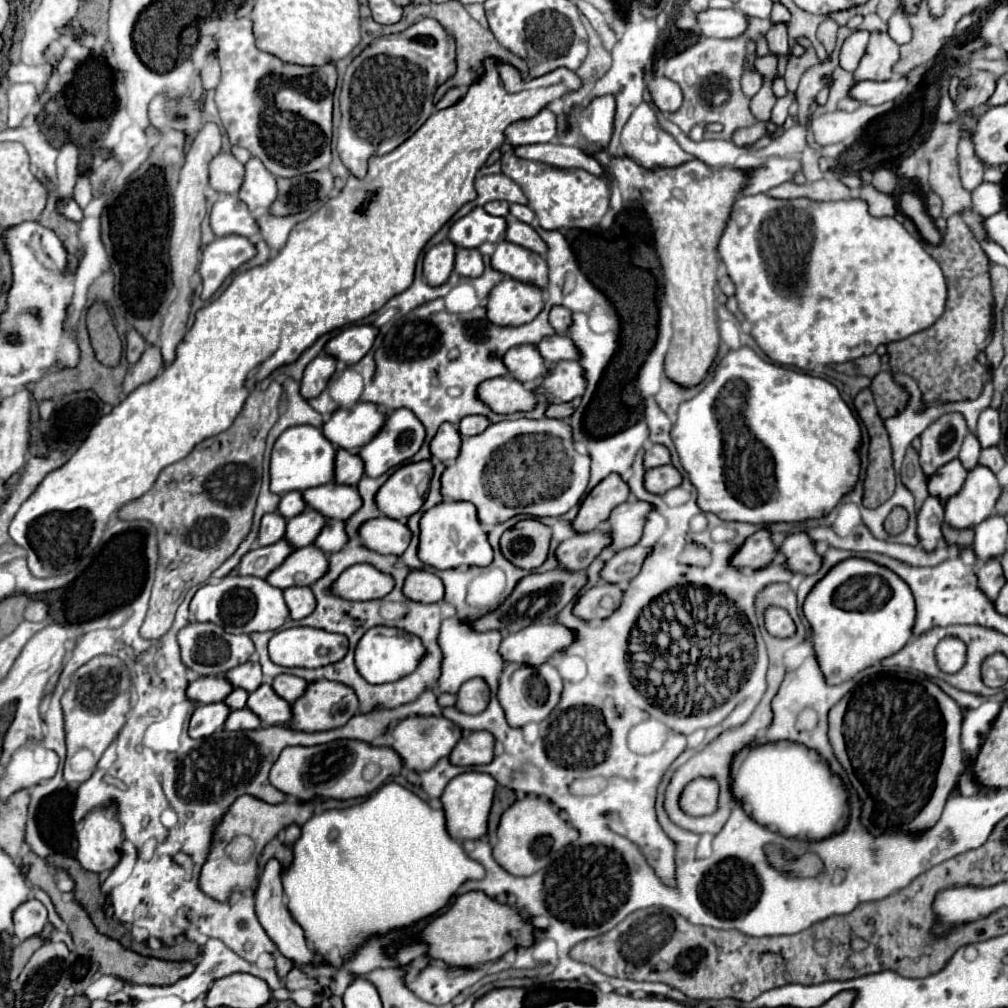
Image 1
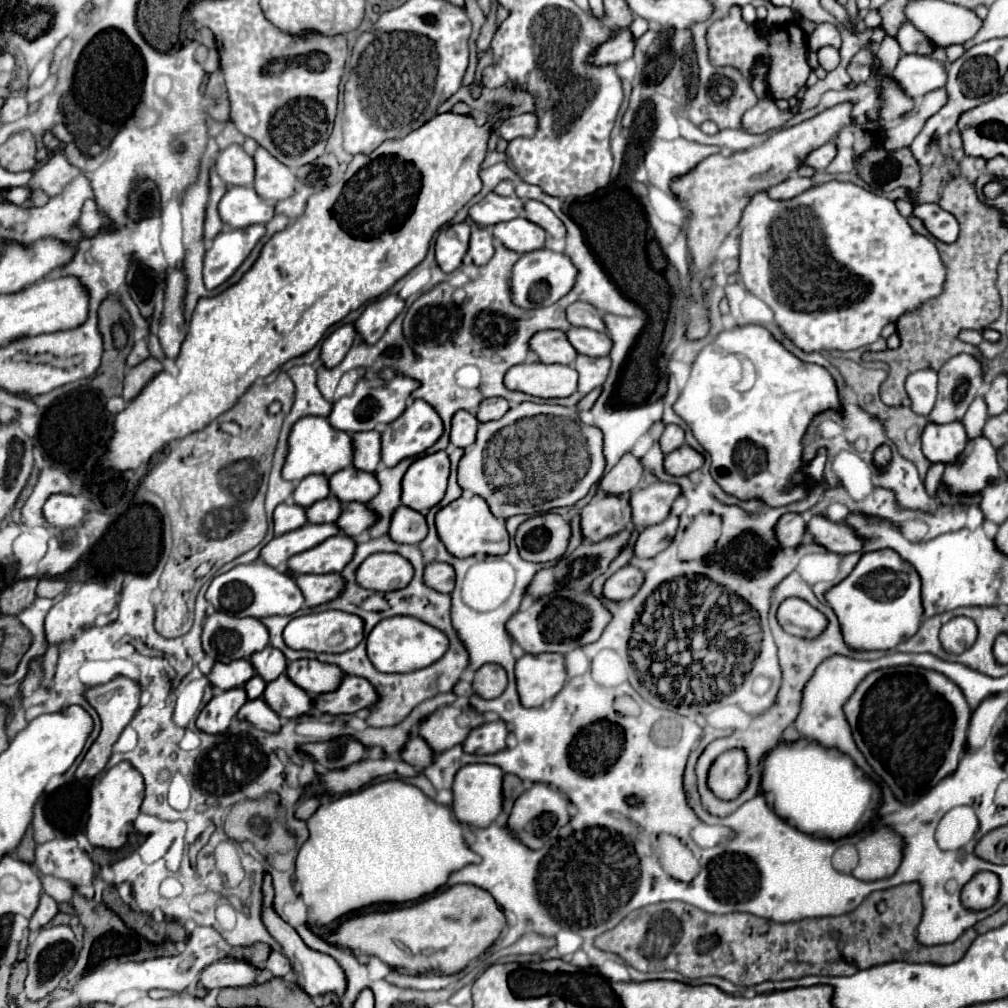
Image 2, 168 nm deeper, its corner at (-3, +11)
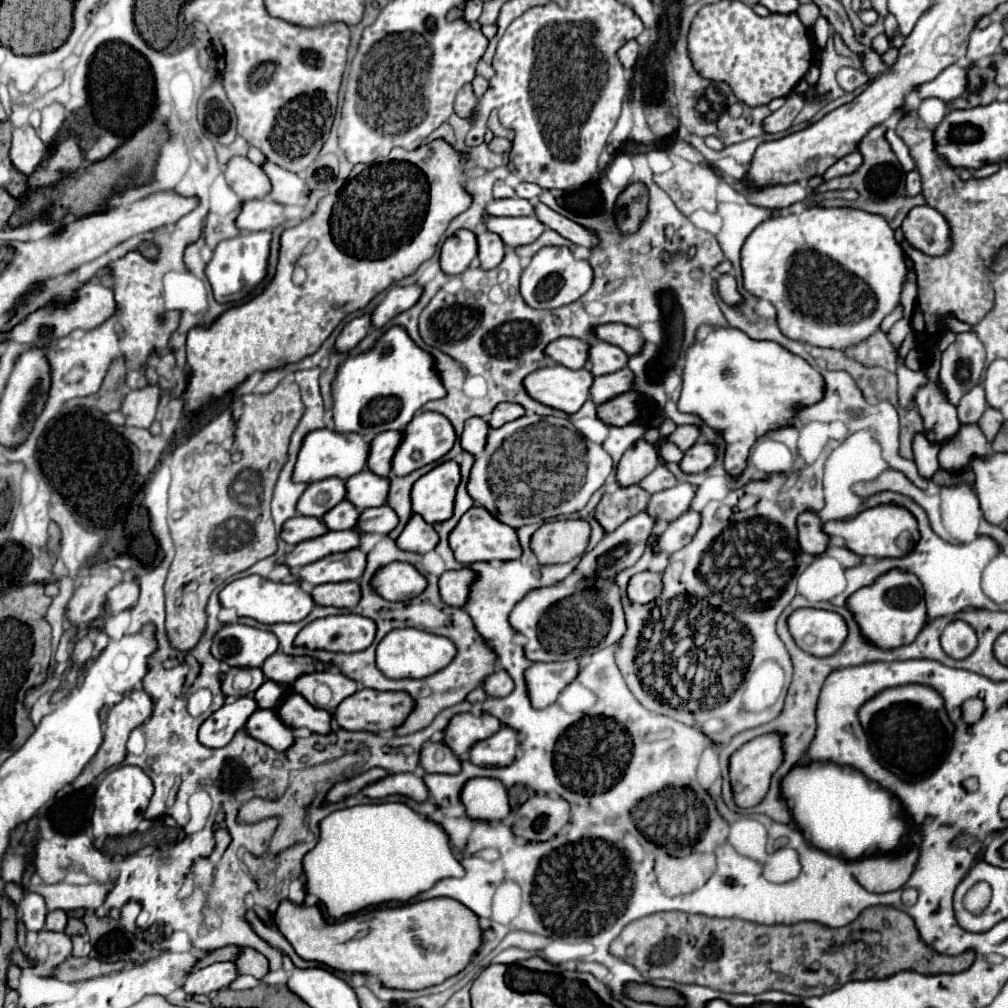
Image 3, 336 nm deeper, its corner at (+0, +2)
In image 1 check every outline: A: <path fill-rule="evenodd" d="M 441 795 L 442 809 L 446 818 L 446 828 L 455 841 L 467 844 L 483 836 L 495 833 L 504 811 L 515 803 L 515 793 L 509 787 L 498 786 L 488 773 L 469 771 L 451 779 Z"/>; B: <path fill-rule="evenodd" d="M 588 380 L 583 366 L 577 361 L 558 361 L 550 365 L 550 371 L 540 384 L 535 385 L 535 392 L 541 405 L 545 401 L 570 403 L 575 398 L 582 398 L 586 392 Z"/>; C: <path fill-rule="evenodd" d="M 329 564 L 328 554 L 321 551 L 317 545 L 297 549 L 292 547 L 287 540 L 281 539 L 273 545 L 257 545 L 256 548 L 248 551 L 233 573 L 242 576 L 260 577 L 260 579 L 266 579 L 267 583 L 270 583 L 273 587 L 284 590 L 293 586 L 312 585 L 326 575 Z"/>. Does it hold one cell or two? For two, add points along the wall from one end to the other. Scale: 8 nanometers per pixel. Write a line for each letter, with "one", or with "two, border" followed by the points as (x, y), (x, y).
A: two, border (498, 786), (494, 790), (487, 817), (487, 831), (489, 833)
B: one
C: two, border (295, 548), (280, 564), (266, 578)

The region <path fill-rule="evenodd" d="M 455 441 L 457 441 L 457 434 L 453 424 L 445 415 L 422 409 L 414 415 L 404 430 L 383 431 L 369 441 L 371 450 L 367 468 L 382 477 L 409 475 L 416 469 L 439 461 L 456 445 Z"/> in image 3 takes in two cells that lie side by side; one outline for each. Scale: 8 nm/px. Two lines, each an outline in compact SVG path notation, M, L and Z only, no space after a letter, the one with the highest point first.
M424 409L414 415L410 424L404 427L404 431L406 437L399 445L398 452L395 452L392 462L392 475L394 476L409 475L416 469L439 461L451 451L452 447L456 445L455 441L457 441L453 424L445 415Z
M389 430L379 433L370 440L370 458L367 460L367 468L382 477L392 475L392 462L395 452L406 437L404 430Z

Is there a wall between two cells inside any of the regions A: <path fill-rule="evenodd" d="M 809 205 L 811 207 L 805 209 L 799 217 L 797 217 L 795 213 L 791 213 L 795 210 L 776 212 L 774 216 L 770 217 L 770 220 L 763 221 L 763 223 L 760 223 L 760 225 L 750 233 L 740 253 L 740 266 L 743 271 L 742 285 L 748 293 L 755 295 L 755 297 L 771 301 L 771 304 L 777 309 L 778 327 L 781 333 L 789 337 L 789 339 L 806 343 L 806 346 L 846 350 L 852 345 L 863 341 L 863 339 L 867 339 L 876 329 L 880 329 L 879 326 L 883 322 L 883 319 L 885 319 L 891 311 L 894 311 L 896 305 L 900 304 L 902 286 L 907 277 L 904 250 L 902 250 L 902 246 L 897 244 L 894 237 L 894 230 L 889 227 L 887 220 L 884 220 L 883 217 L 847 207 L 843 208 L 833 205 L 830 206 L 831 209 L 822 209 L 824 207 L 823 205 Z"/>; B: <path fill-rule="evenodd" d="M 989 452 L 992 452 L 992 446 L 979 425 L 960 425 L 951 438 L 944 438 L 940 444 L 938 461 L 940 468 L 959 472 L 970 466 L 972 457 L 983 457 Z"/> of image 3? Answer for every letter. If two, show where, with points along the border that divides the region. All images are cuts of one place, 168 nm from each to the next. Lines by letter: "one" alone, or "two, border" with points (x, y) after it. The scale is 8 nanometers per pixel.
A: one
B: one

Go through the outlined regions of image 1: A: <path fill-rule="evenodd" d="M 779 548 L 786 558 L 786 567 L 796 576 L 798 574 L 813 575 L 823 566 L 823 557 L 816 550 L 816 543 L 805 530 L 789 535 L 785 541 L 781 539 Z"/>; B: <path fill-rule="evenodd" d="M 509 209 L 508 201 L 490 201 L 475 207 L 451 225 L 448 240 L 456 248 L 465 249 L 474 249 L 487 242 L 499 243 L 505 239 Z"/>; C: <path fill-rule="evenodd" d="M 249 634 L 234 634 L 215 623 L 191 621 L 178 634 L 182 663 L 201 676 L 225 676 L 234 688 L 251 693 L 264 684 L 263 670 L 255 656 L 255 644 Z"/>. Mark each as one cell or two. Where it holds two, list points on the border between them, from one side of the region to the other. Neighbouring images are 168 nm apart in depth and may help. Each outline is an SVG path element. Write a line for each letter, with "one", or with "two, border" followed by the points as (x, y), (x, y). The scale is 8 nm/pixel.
A: one
B: two, border (484, 206), (483, 208), (491, 214), (507, 218)
C: two, border (255, 656), (230, 668), (223, 675)

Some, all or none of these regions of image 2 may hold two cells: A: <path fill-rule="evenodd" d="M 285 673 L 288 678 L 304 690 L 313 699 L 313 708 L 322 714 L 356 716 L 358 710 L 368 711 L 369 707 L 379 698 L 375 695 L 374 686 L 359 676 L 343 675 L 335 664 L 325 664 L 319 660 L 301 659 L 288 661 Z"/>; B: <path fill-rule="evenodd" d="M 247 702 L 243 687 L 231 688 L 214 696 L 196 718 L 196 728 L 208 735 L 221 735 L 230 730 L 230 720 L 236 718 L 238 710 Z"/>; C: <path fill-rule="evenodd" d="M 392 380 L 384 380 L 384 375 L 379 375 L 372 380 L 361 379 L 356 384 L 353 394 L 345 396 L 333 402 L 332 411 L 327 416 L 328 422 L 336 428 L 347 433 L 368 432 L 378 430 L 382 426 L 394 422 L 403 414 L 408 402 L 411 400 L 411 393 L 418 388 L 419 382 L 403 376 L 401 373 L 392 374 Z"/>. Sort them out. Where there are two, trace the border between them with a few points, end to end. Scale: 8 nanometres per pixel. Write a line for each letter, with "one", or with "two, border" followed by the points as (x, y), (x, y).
A: two, border (343, 675), (336, 688), (319, 693), (312, 698)
B: one
C: one

